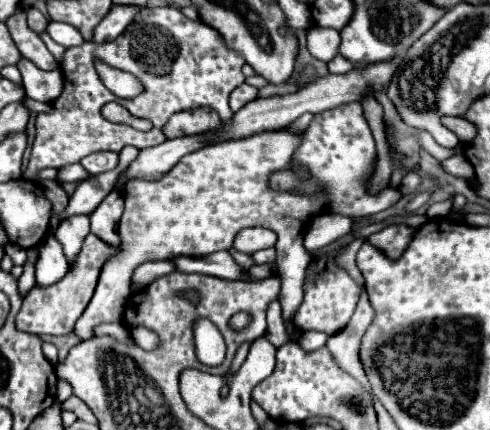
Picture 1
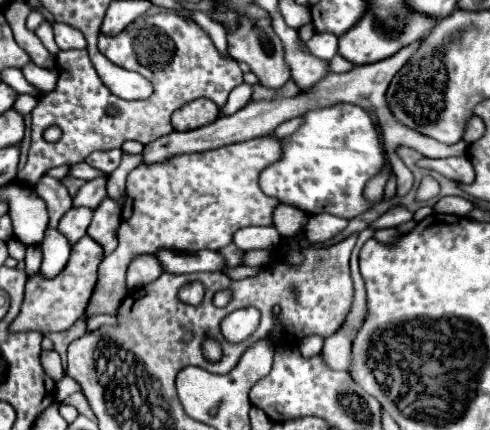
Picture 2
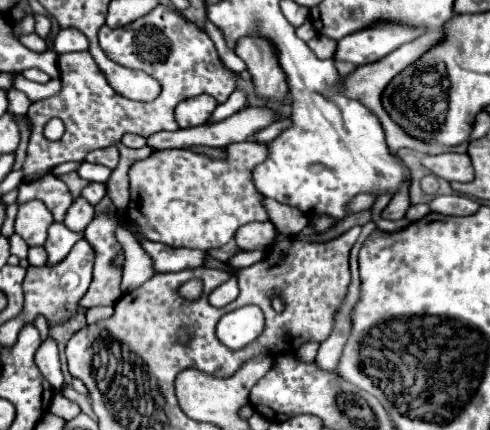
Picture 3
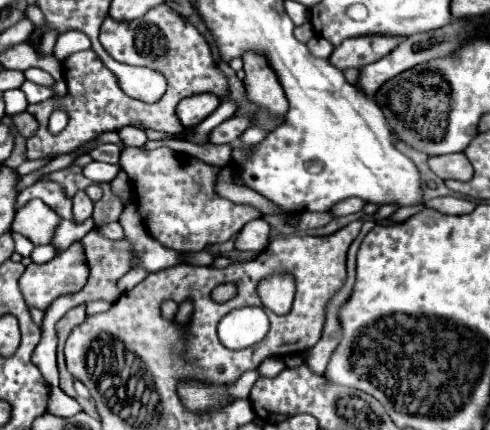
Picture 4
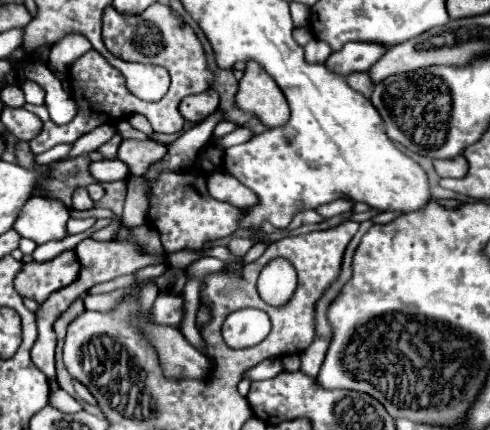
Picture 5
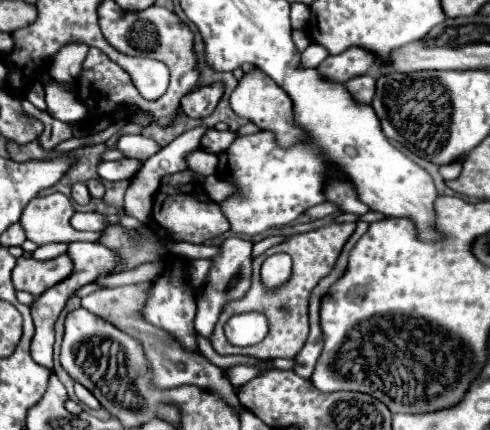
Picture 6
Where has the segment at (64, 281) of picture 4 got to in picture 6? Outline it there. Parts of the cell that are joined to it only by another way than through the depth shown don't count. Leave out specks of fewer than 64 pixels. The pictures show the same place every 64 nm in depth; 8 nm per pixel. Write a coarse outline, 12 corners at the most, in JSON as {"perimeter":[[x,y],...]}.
{"perimeter":[[68,254],[46,262],[18,258],[14,288],[42,292],[70,276]]}

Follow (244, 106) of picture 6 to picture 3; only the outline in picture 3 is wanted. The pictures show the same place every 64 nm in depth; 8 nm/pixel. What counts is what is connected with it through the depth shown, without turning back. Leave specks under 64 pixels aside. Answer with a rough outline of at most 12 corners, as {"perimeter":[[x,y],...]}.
{"perimeter":[[244,36],[234,54],[246,62],[260,96],[284,100],[288,82],[276,48]]}

